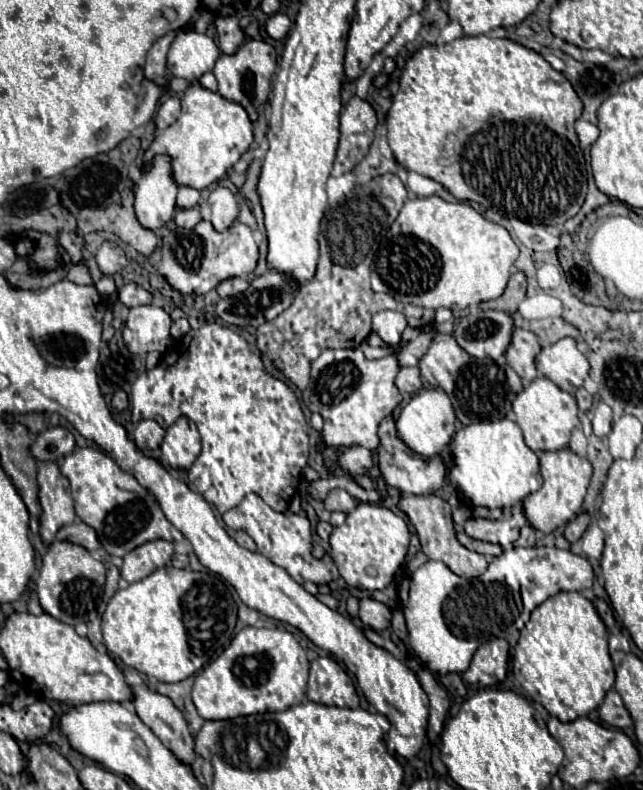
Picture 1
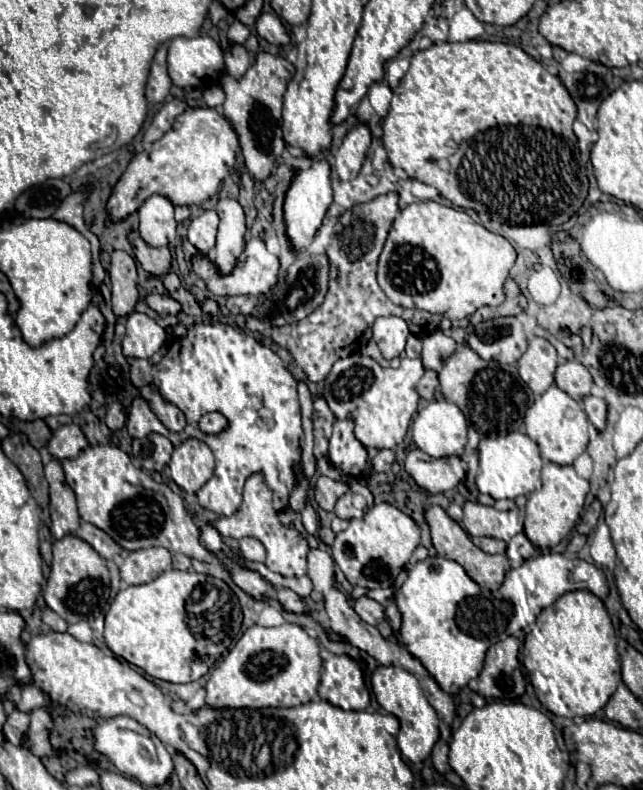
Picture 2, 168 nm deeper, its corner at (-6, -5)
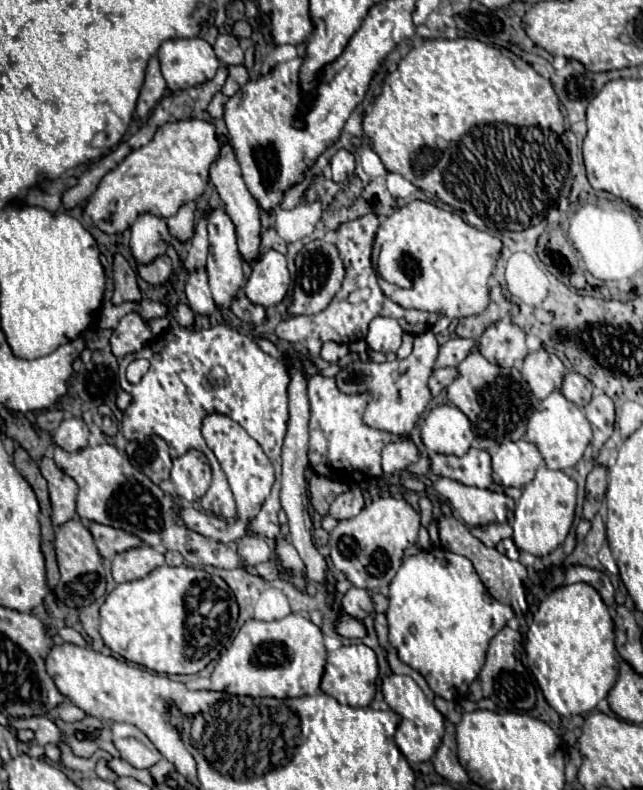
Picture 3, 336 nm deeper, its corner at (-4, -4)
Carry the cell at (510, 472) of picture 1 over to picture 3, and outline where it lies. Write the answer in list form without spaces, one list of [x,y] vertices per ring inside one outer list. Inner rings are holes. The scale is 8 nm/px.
[[[529,440],[507,442],[493,454],[493,476],[497,484],[523,488],[535,478],[539,464],[543,464],[543,458],[535,444]]]

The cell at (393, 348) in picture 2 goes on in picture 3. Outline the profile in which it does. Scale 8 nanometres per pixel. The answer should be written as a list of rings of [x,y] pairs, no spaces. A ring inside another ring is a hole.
[[[373,318],[369,324],[369,332],[365,336],[367,348],[371,348],[373,352],[397,352],[397,348],[401,346],[401,326],[395,318]]]

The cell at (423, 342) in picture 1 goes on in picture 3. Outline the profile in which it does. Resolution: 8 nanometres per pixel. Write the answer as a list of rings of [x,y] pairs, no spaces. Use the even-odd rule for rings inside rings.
[[[455,338],[455,340],[449,340],[445,342],[441,348],[439,348],[439,356],[437,356],[437,368],[443,368],[443,366],[459,366],[467,354],[475,348],[475,340],[469,340],[469,338]]]

